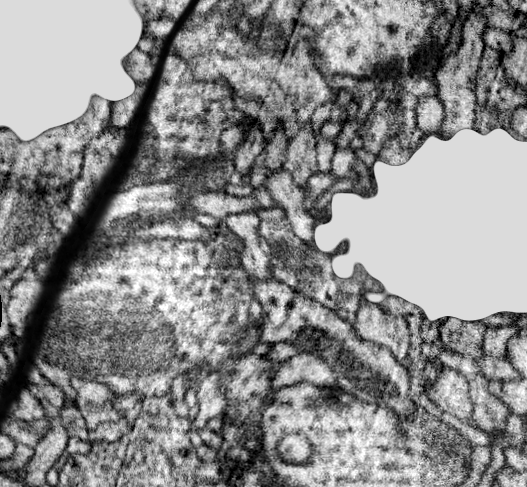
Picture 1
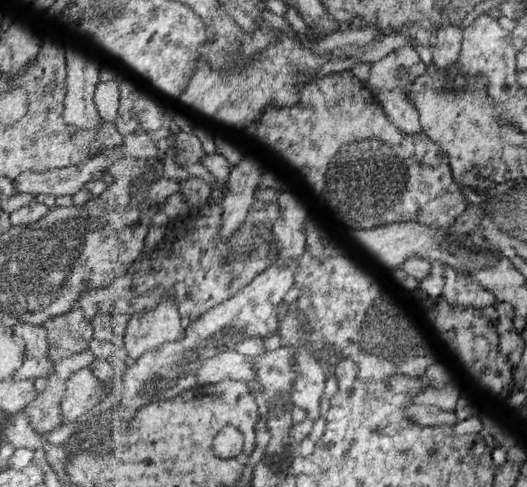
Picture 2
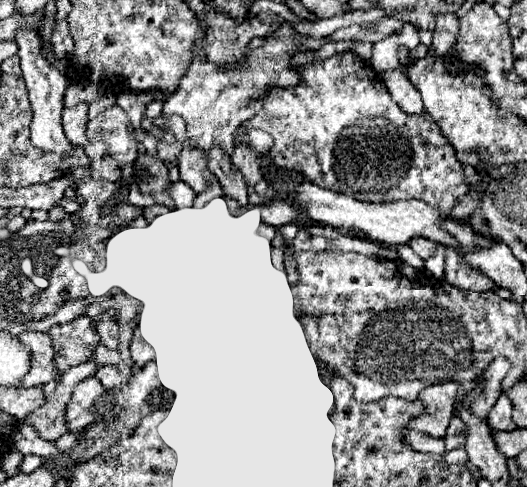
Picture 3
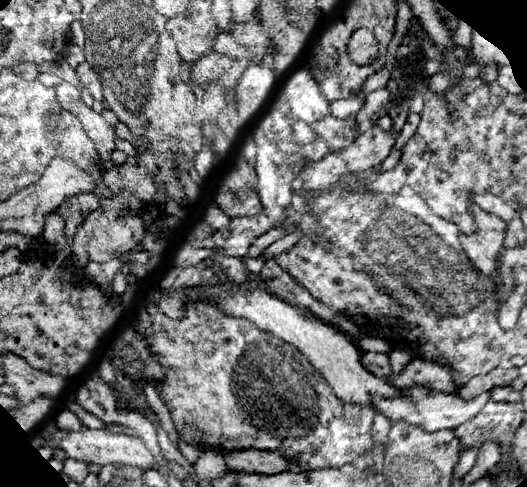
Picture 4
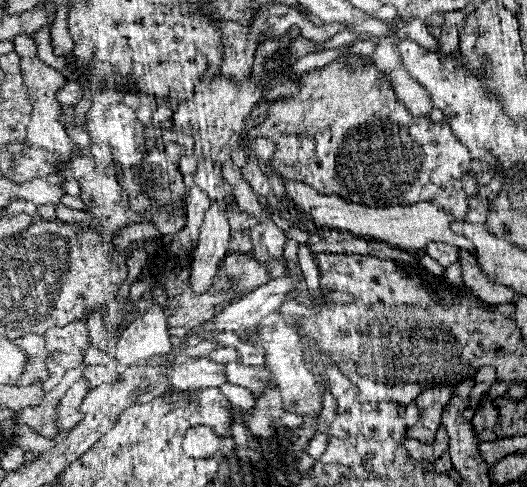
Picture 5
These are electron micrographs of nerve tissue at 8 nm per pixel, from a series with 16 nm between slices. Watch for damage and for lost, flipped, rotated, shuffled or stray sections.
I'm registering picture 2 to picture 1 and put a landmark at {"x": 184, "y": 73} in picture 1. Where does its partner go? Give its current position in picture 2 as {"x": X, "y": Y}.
{"x": 310, "y": 96}

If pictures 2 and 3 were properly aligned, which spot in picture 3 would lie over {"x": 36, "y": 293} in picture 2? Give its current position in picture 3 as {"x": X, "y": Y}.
{"x": 15, "y": 302}

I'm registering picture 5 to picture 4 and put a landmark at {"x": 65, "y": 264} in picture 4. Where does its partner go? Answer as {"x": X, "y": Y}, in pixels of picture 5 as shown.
{"x": 106, "y": 83}

